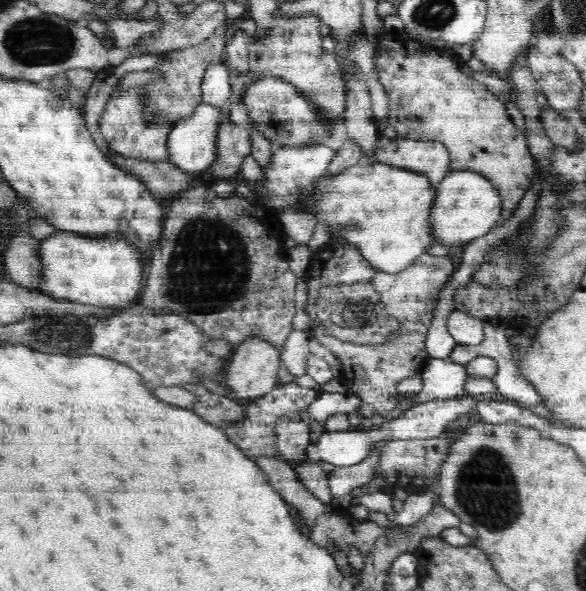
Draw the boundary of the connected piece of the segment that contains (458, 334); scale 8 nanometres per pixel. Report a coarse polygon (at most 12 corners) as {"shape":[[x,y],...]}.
{"shape":[[453,310],[447,329],[459,346],[484,342],[484,320]]}

